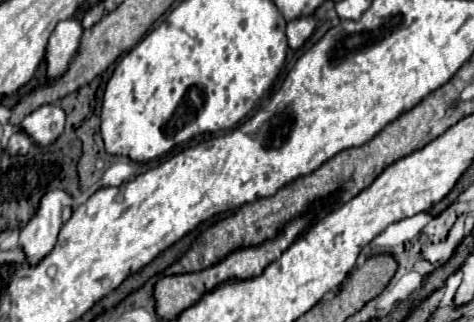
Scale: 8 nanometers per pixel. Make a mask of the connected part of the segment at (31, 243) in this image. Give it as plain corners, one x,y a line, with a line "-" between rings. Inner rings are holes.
51,189
39,199
35,215
19,235
19,245
31,263
37,263
37,259
43,259
55,247
67,207
71,207
71,195
63,189

